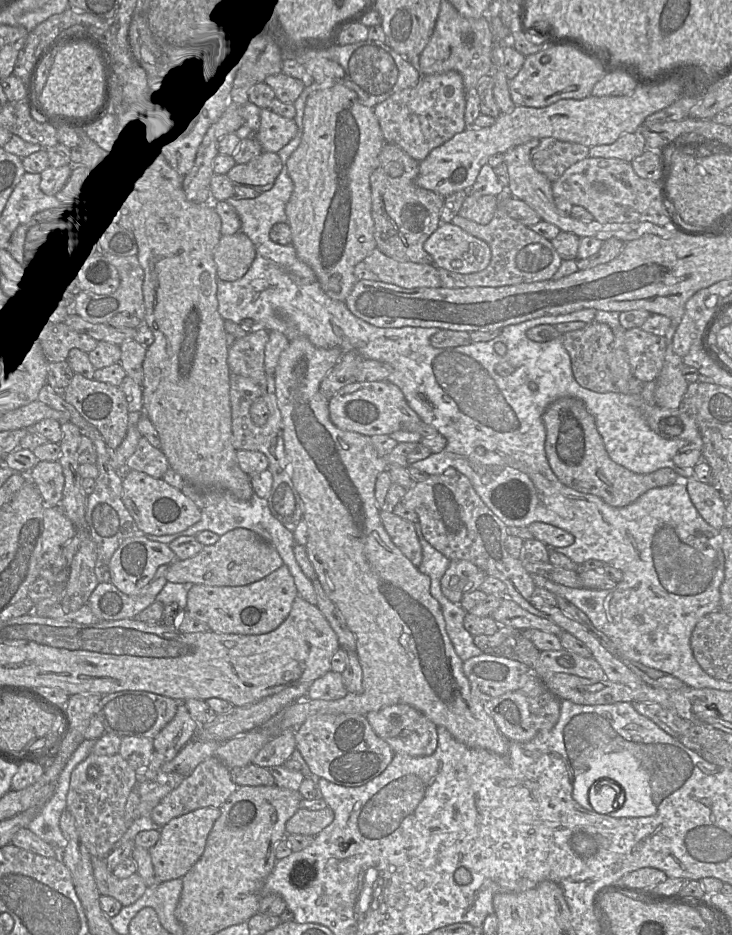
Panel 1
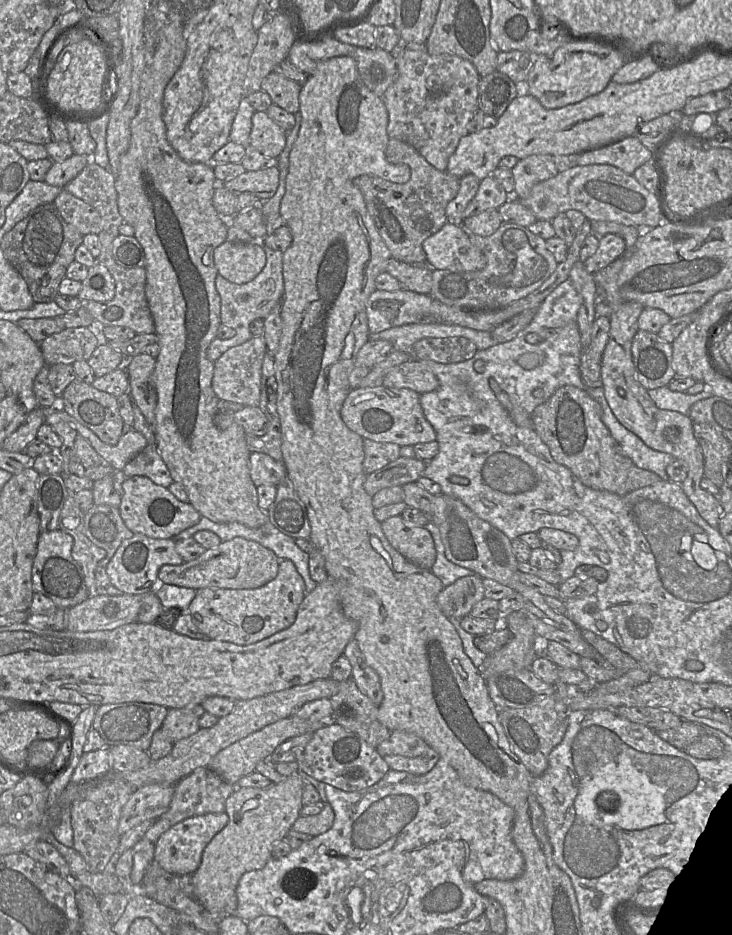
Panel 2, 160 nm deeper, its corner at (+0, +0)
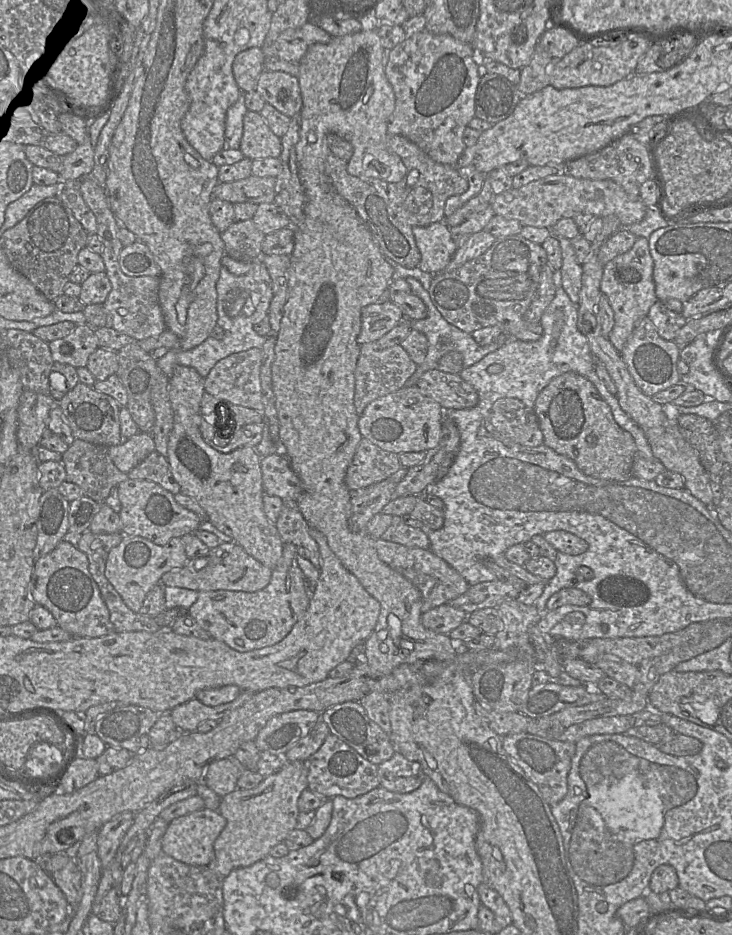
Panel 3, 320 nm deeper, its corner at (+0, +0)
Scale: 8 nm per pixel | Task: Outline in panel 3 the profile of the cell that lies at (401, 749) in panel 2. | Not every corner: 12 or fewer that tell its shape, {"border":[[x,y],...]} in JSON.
{"border":[[399,751],[378,765],[380,786],[410,793],[426,778]]}

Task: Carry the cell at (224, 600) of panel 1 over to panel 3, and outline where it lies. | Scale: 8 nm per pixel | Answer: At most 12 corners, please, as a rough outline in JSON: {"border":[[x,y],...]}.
{"border":[[285,543],[255,592],[199,591],[187,613],[239,652],[281,641],[311,588]]}

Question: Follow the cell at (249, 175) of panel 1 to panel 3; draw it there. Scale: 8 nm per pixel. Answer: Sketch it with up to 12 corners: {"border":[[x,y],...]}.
{"border":[[275,177],[218,182],[213,198],[272,203]]}

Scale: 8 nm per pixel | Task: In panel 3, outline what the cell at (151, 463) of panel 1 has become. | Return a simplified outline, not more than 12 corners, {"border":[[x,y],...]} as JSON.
{"border":[[156,450],[131,469],[129,479],[181,492],[167,458]]}

